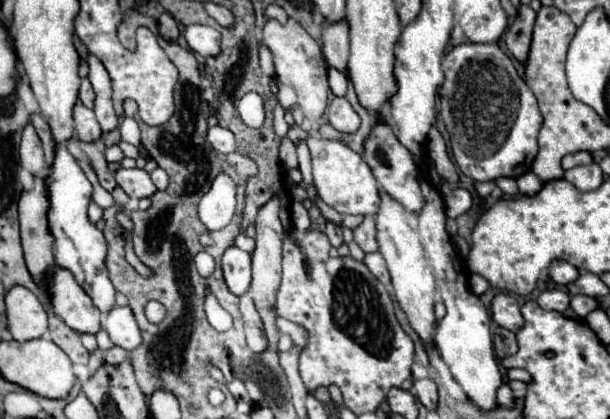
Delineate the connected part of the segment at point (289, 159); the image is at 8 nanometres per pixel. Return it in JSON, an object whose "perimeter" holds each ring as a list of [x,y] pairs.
{"perimeter":[[[282,138],[282,144],[280,144],[280,160],[286,166],[286,170],[292,170],[292,168],[298,166],[296,146],[288,138]]]}

